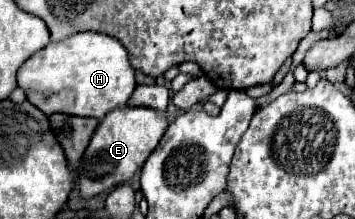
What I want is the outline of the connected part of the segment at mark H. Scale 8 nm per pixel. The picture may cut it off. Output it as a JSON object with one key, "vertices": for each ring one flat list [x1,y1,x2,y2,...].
{"vertices":[[76,33,62,41,50,41,44,49,34,53,18,69,18,87,24,89,26,99,44,115,66,113,80,117,104,119,112,109,124,107,136,87,134,69,128,61,126,49,110,35]]}

